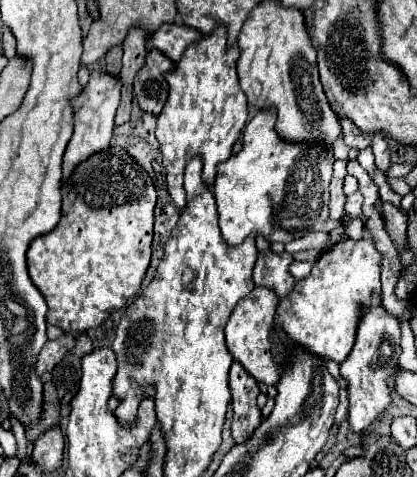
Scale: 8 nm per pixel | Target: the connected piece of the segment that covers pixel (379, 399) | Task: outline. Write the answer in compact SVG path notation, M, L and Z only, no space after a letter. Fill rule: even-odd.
M370 308L358 326L356 344L350 356L340 364L340 374L348 380L348 422L352 432L368 428L392 402L392 380L398 374L400 356L400 320L384 308Z

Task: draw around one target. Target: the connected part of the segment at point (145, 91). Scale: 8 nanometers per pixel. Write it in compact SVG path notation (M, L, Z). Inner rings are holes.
M150 48L146 56L146 64L134 78L134 96L140 108L144 108L150 114L160 114L168 98L168 82L164 74L172 70L174 70L174 62L168 60L156 48Z

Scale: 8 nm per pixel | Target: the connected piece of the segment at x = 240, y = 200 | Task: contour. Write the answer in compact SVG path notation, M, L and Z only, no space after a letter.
M260 110L244 130L244 146L242 152L232 156L230 160L218 164L218 174L214 182L214 198L220 216L220 230L224 242L228 246L238 246L250 234L264 236L272 242L292 242L294 238L302 238L310 232L330 232L336 222L328 218L328 184L332 176L332 154L330 150L318 150L306 144L288 144L280 140L274 130L276 112Z

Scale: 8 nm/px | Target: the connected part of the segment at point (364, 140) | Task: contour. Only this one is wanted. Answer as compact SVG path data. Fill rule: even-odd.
M340 118L340 120L342 120L342 126L344 126L344 142L346 142L346 146L356 148L356 150L364 150L364 148L372 146L372 136L370 134L360 132L360 128L356 128L348 118Z

